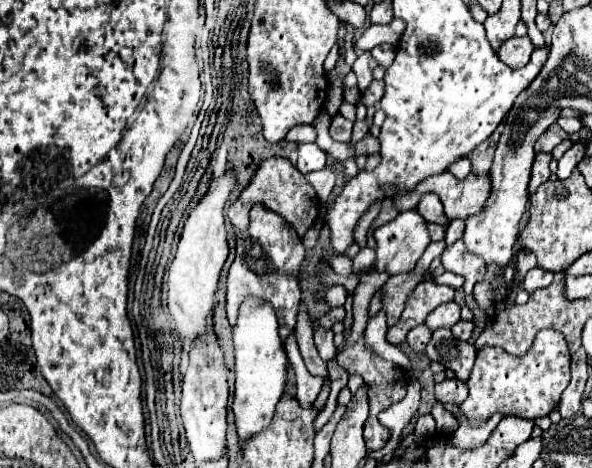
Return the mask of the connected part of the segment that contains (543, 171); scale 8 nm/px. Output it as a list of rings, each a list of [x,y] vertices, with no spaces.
[[[535,153],[535,163],[533,163],[533,173],[531,173],[531,187],[529,193],[533,193],[543,181],[549,179],[551,171],[549,171],[549,163],[551,163],[551,153]]]

